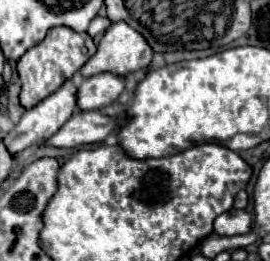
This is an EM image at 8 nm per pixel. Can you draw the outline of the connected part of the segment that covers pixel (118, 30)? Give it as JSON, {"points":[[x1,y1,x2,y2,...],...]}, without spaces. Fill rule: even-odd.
{"points":[[119,20,103,34,95,56,87,60,87,64,81,68,81,74,95,76,99,72,113,72,117,76,125,76,129,72,147,68,151,58,153,50,147,40,143,40,143,34]]}

